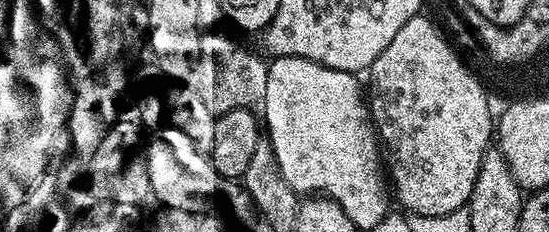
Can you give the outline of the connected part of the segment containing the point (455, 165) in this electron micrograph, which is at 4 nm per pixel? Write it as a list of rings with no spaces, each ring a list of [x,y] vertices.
[[[416,16],[408,20],[405,28],[401,28],[401,32],[397,32],[397,36],[393,36],[393,40],[389,43],[389,48],[385,48],[385,52],[381,52],[381,56],[377,56],[377,60],[373,60],[369,71],[369,77],[371,77],[371,86],[369,82],[369,105],[371,107],[371,121],[375,123],[375,129],[381,139],[382,149],[385,151],[388,159],[390,159],[389,157],[392,158],[392,162],[389,162],[389,182],[393,187],[394,201],[398,205],[400,202],[407,209],[407,212],[411,214],[445,216],[445,212],[453,212],[453,208],[467,206],[471,201],[473,184],[477,180],[477,172],[481,168],[481,160],[493,142],[492,103],[483,97],[483,94],[479,91],[479,87],[475,82],[472,82],[471,78],[468,78],[468,63],[463,63],[451,51],[451,46],[443,39],[442,32],[429,19],[423,17]]]

